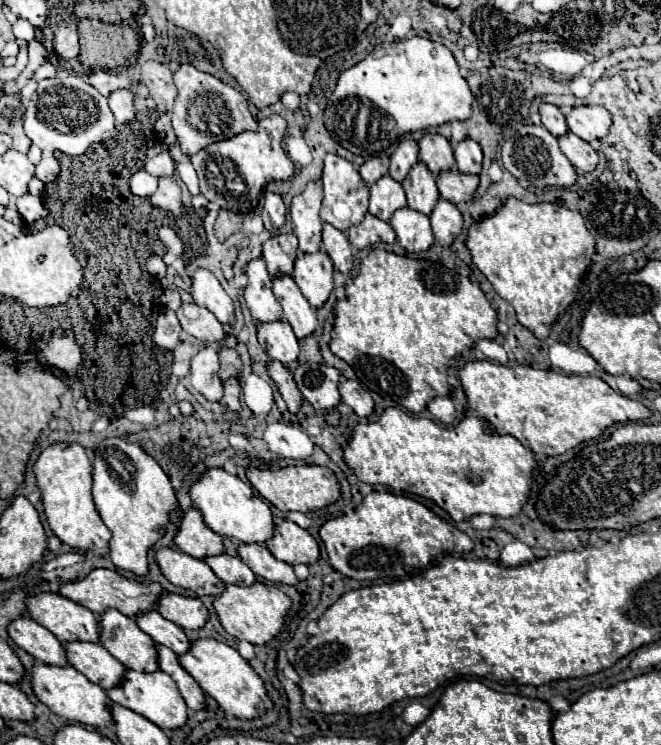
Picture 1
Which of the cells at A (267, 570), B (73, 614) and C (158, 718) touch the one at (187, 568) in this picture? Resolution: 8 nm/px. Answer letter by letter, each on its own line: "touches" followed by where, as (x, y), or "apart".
A: apart
B: apart
C: apart

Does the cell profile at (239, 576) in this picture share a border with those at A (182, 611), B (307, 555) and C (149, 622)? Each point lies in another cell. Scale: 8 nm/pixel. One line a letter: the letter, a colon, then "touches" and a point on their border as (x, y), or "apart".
A: apart
B: apart
C: apart

